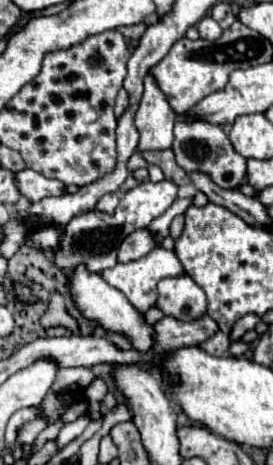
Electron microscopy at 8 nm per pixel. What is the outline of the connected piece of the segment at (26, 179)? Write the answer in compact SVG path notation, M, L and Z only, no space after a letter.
M22 170L16 174L18 184L22 184L22 196L26 196L30 202L40 202L48 196L64 196L66 184L60 180L50 180L34 170Z

